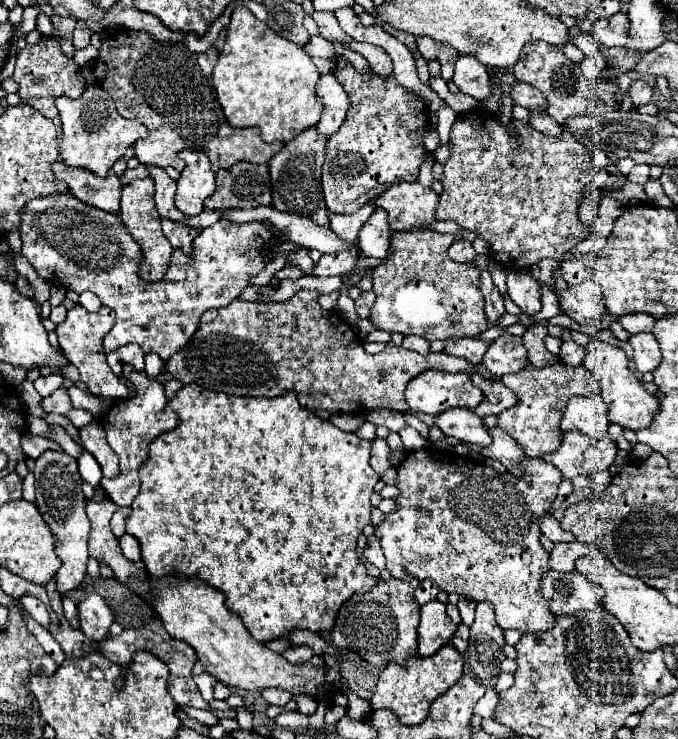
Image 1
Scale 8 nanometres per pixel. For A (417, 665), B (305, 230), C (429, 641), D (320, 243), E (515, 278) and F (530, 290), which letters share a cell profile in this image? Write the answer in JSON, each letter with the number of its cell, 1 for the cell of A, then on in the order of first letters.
{"A":1,"B":2,"C":3,"D":2,"E":4,"F":4}

